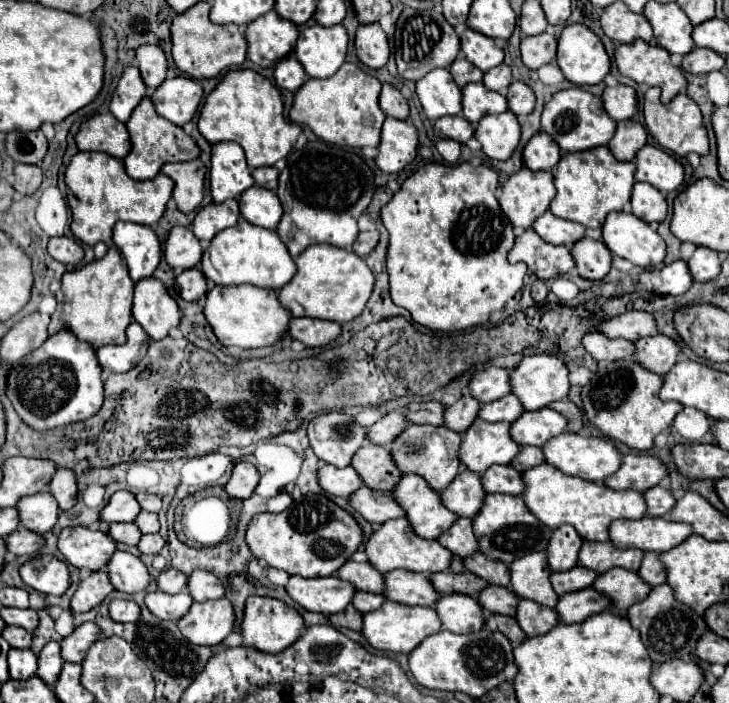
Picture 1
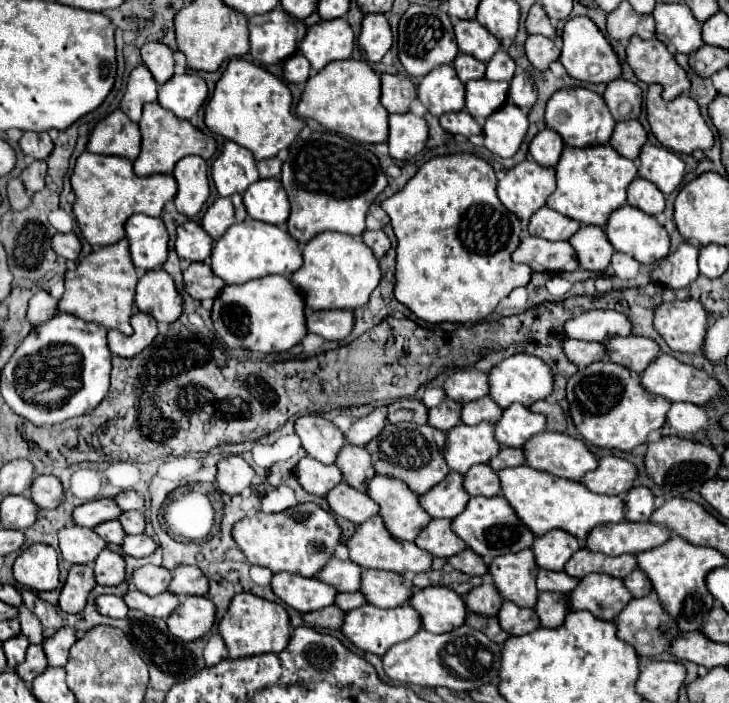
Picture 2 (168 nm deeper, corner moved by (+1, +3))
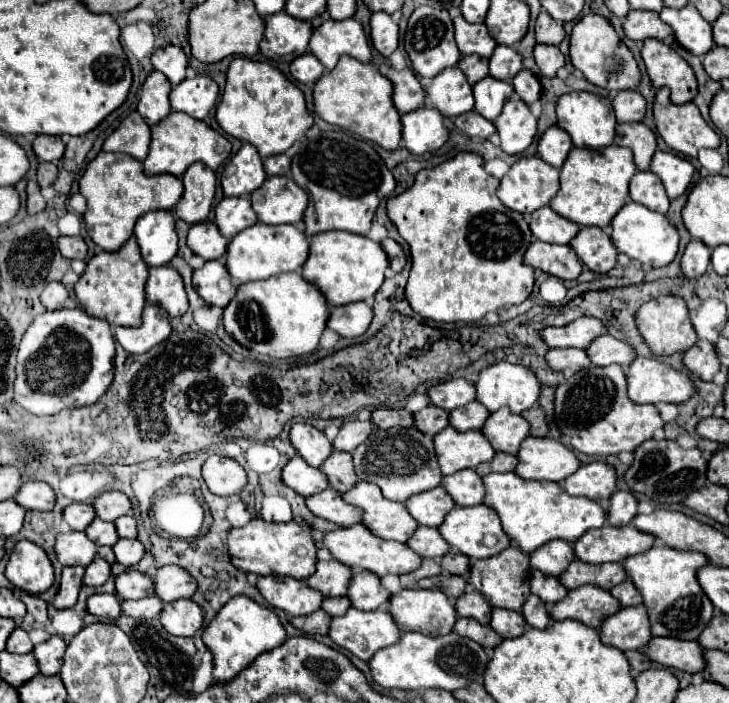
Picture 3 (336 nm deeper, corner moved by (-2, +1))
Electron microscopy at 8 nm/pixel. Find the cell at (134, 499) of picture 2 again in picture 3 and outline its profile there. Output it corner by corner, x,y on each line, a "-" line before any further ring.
107,490
107,492
103,492
103,494
99,494
95,498
93,508
95,508
95,514
101,520
115,522
115,518
125,516
125,514
131,512
131,502
129,502
129,498
123,492
119,492
119,490

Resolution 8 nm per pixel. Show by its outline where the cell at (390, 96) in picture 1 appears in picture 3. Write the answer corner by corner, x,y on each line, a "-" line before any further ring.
381,64
379,72
383,76
387,76
395,86
393,102
395,102
395,108
399,110
399,114
407,114
409,110
417,110
417,108
425,106
427,94
419,82
419,76
411,68
395,70
387,64

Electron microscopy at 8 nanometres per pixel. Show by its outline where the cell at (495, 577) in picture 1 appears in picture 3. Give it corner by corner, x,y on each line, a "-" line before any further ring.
449,550
443,558
441,558
441,568
449,574
457,574
457,576
467,576
469,570
469,558
463,558
463,554
459,554
457,550

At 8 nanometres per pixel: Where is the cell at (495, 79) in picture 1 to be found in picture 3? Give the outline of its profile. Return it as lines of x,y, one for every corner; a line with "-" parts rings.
499,44
495,48
495,52
491,54
491,62
489,62
489,70
493,78
511,82
515,78
515,74
521,70
521,56
517,54
515,48

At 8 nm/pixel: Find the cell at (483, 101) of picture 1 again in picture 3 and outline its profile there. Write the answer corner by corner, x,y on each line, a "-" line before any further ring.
487,76
473,86
473,94
475,94
475,112
485,116
487,120
495,120
501,114
503,104
511,98
513,86
509,82

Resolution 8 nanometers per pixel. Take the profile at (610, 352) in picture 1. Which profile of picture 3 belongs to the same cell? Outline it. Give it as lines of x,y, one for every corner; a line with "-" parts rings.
561,348
561,350
549,350
545,354
545,360
549,368
563,372
563,370
583,370
591,366
591,360
587,358
585,350
579,348

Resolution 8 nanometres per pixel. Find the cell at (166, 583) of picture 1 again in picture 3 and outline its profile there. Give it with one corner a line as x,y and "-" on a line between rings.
125,570
115,578
115,594
121,600
139,600
151,596
151,578
141,574
139,570

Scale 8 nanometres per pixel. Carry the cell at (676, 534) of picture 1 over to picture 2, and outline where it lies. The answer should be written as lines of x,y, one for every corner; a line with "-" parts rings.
622,520
618,524
596,526
590,532
586,546
594,552
610,556
620,556
626,552
638,554
664,544
670,538
670,534
672,532
668,528
662,528
660,524

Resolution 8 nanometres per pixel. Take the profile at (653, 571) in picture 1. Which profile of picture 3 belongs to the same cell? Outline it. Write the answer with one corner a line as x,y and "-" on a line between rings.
627,580
627,582
623,582
623,584
615,586
615,588
611,588
609,592
611,592
613,598
619,600
619,604
623,608
627,608
627,606
639,606
643,602
641,594
635,590
635,586
631,586
631,580

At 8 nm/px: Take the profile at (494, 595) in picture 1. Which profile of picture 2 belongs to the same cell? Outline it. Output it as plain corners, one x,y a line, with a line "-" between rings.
482,584
478,588
472,588
466,596
466,608
476,612
476,614
486,614
486,616
496,616
500,606
502,606
502,596
494,584

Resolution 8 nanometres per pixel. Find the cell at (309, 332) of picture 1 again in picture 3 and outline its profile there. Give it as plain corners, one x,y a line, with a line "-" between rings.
355,302
351,306
335,306
327,328
335,330
339,336
355,338
365,334
373,320
373,308
367,302

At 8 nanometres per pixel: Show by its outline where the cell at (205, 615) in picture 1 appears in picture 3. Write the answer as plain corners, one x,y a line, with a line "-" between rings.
175,600
163,606
161,624
173,636
193,636
203,624
203,612
191,600

